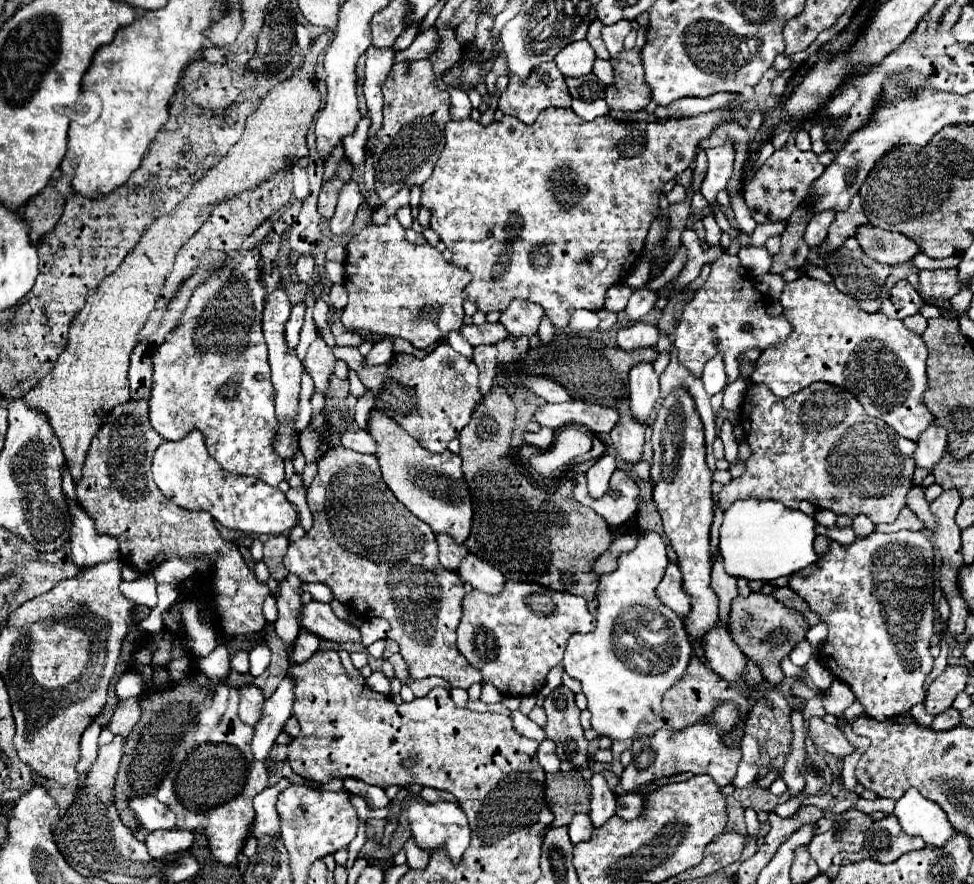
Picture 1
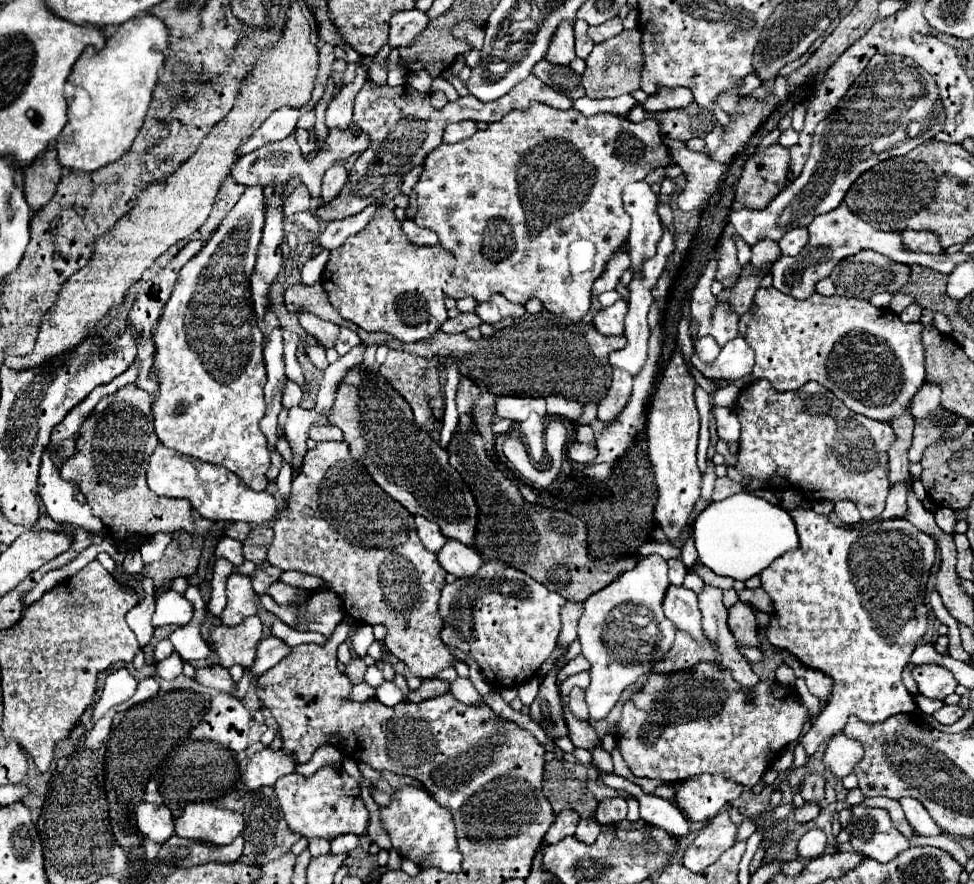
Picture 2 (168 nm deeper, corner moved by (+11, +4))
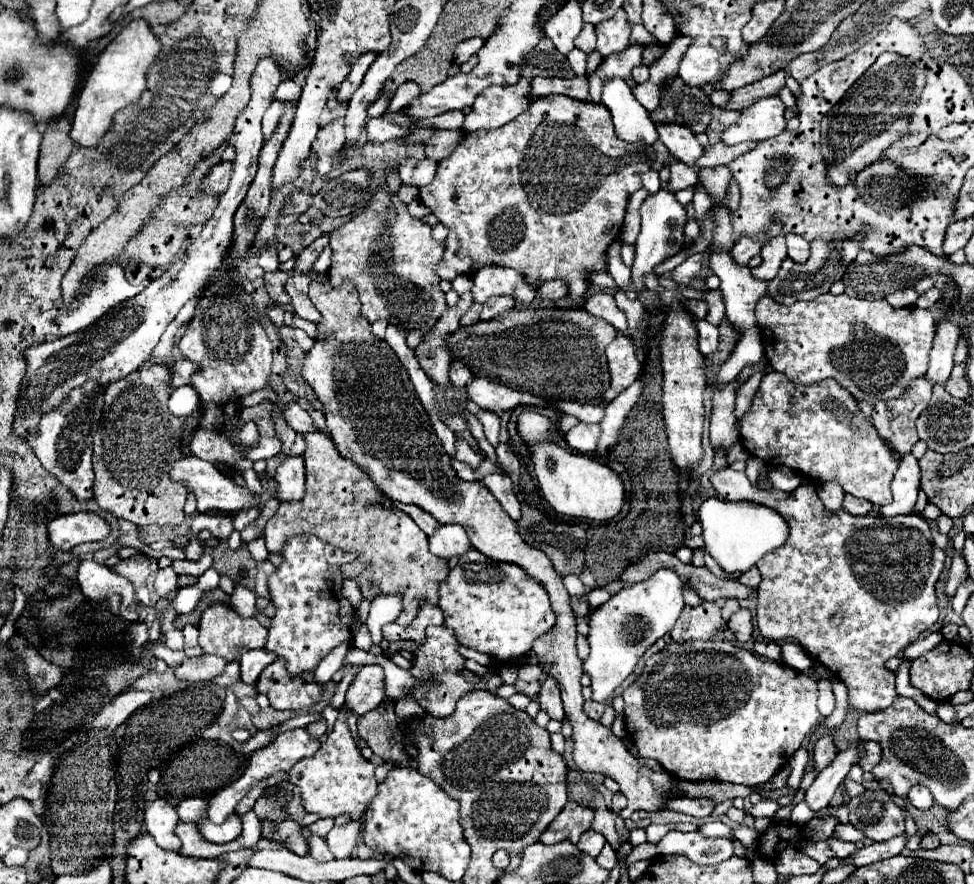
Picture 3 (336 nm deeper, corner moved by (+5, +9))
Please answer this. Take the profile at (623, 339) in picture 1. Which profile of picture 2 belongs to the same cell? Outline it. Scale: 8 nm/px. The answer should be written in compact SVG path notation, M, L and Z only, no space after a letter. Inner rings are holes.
M624 300L614 302L608 308L602 308L596 318L594 326L604 336L622 336L624 334L624 318L628 314L628 304Z

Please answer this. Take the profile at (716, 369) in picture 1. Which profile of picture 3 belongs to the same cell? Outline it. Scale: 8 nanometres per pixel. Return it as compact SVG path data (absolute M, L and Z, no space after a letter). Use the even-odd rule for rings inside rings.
M708 321L698 323L698 349L702 355L714 353L718 347L718 327Z

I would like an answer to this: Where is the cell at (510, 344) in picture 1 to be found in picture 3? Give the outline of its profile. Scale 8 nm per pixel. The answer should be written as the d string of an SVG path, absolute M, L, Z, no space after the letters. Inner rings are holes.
M508 295L492 297L492 299L488 299L488 301L484 303L484 307L482 307L482 311L480 311L480 321L494 319L496 315L500 315L500 313L504 313L504 311L512 309L514 305L516 305L516 303L514 303L514 299L512 299L512 297L508 297Z

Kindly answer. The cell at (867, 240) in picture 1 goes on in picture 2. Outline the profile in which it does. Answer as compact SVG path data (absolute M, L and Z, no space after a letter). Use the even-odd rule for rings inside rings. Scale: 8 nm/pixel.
M906 230L902 232L902 248L906 252L918 252L918 254L942 254L942 246L938 244L938 238L934 232L928 230Z

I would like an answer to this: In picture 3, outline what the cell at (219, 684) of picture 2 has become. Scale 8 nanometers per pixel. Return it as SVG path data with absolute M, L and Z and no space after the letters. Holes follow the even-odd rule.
M198 655L198 657L184 657L182 663L174 667L174 675L182 681L194 681L194 683L208 683L218 673L222 673L226 667L226 659L220 659L218 655Z

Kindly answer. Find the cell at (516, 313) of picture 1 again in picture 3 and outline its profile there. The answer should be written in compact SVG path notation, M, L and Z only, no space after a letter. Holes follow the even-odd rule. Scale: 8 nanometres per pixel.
M498 265L482 267L474 273L472 297L476 303L484 303L494 295L510 295L520 303L532 303L538 287L528 283L524 275L516 269L506 269Z

